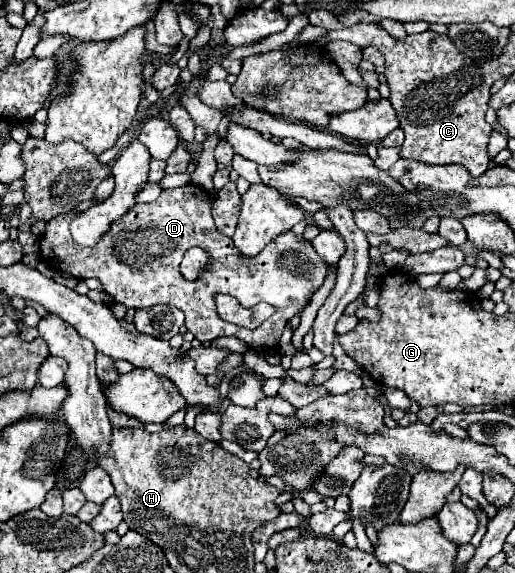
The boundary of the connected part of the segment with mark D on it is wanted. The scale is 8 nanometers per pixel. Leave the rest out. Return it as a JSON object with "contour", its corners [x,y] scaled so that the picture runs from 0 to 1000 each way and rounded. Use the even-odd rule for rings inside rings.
{"contour":[[[377,321],[315,332],[299,353],[268,356],[245,370],[237,384],[225,384],[214,394],[214,405],[206,405],[206,412],[198,412],[198,419],[179,433],[159,433],[151,426],[144,433],[144,419],[132,401],[144,377],[120,373],[89,387],[89,405],[78,419],[78,447],[101,471],[132,475],[151,489],[194,489],[221,527],[241,531],[245,538],[268,541],[303,531],[346,534],[361,548],[361,572],[388,597],[408,597],[427,586],[458,586],[501,614],[513,614],[501,600],[536,607],[555,562],[590,538],[602,517],[625,499],[637,461],[614,443],[590,412],[575,412],[571,405],[551,405],[532,415],[497,450],[470,447],[450,415],[419,401],[412,354],[408,335]],[[373,429],[388,429],[412,450],[404,475],[381,492],[365,492],[346,471],[357,440]],[[419,513],[447,513],[478,538],[501,527],[520,527],[536,538],[536,548],[497,576],[450,569],[423,551]]]}

